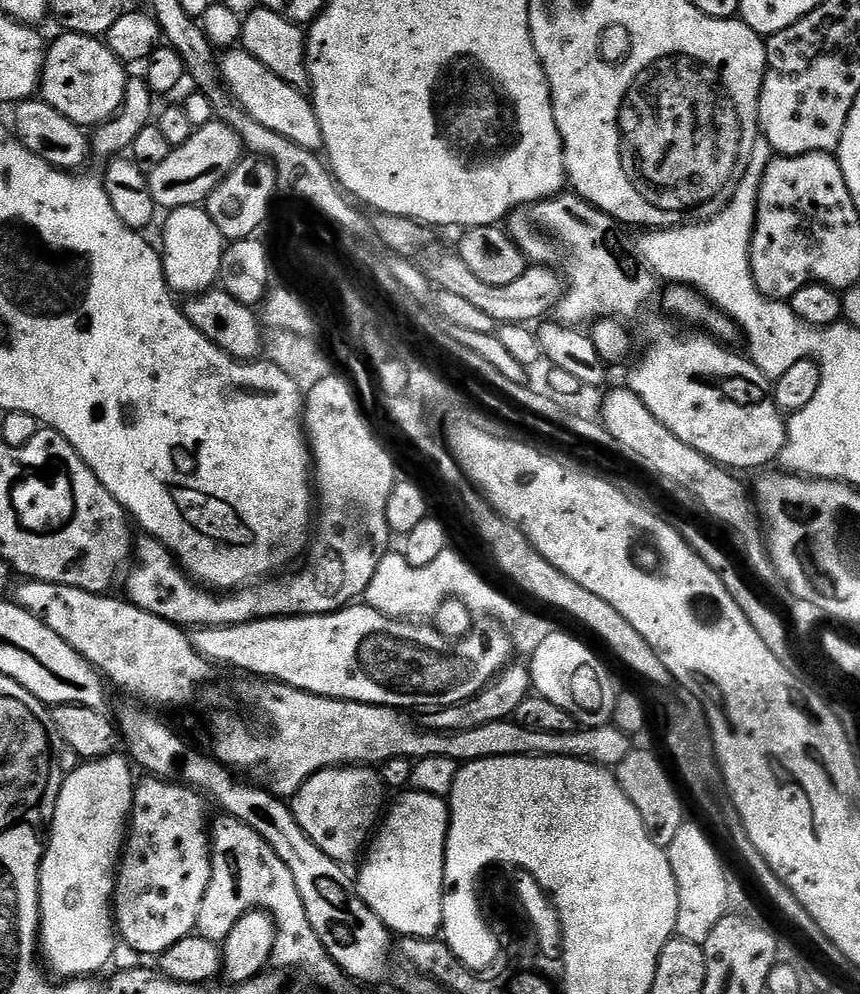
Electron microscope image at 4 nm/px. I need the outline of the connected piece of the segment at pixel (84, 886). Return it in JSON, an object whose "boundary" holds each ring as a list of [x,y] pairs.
{"boundary":[[[113,754],[111,756],[103,756],[101,760],[89,760],[77,763],[77,765],[77,768],[73,772],[71,769],[65,775],[64,783],[60,785],[60,793],[56,799],[56,809],[52,815],[50,835],[46,840],[44,859],[40,861],[40,942],[38,952],[42,957],[43,963],[46,965],[47,971],[56,978],[92,978],[97,975],[95,972],[102,971],[104,967],[107,969],[112,963],[114,946],[118,942],[118,933],[114,927],[113,912],[114,897],[116,894],[116,873],[126,843],[126,829],[132,815],[132,793],[134,791],[134,779],[132,780],[133,765],[130,763],[127,755]]]}

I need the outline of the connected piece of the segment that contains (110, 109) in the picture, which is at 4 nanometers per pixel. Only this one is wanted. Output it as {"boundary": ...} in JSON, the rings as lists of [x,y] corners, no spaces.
{"boundary":[[[69,31],[60,35],[64,36],[58,37],[53,44],[51,41],[44,53],[44,69],[40,75],[39,95],[47,104],[54,106],[54,110],[58,110],[58,114],[66,114],[66,118],[70,118],[70,122],[80,125],[85,130],[103,126],[107,120],[112,119],[125,107],[130,79],[129,69],[124,61],[119,60],[109,50],[103,39],[95,36],[83,36],[77,32]]]}

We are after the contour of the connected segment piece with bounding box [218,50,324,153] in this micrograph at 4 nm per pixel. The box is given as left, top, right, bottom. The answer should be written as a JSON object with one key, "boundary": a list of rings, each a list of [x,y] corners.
{"boundary":[[[232,50],[228,56],[219,61],[218,71],[224,81],[225,88],[232,93],[232,99],[241,104],[254,118],[254,122],[262,122],[262,126],[274,130],[274,134],[282,134],[282,138],[290,138],[290,142],[298,142],[302,150],[310,150],[319,153],[324,147],[322,138],[322,126],[318,122],[318,114],[314,110],[311,99],[301,89],[290,86],[278,78],[258,58],[254,58],[249,52]]]}

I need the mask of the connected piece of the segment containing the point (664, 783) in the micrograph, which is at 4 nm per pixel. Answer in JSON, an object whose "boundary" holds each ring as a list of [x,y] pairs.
{"boundary":[[[636,746],[630,754],[626,754],[626,758],[622,758],[620,764],[616,765],[614,775],[626,798],[634,802],[634,810],[638,810],[652,841],[659,848],[667,849],[668,844],[674,842],[678,830],[682,830],[686,816],[684,816],[684,804],[680,801],[680,792],[672,785],[663,762],[654,753]]]}

